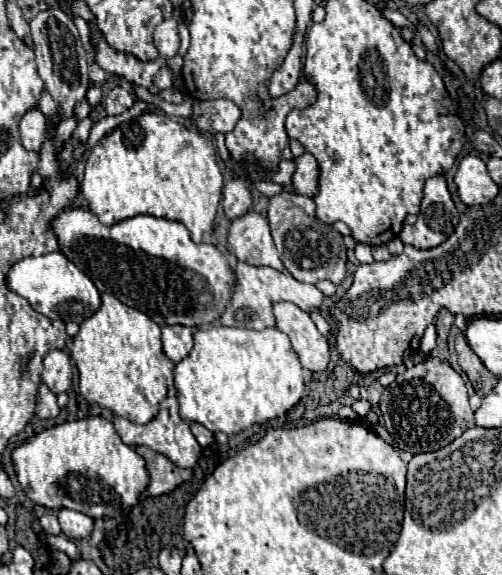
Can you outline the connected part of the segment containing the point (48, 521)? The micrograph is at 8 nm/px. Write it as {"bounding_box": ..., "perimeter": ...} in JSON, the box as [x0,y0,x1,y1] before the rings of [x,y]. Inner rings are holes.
{"bounding_box":[41,515,61,535],"perimeter":[[[43,515],[41,519],[41,527],[43,527],[43,531],[47,533],[47,535],[59,535],[61,533],[61,527],[59,523],[57,523],[57,517],[55,515]]]}

